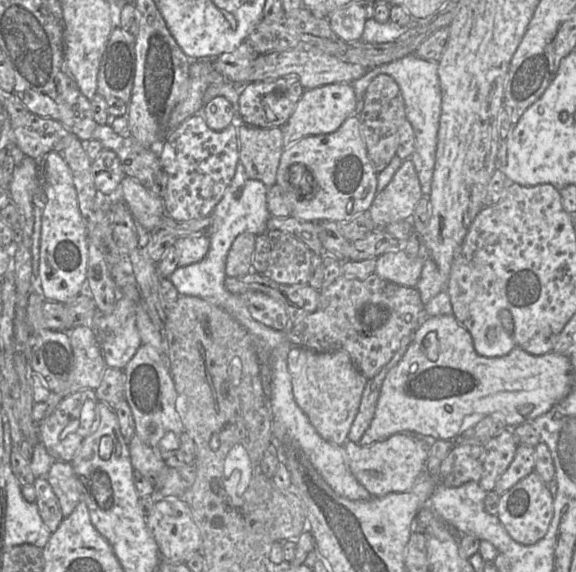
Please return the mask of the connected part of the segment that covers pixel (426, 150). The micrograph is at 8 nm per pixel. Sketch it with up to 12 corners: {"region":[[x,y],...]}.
{"region":[[413,53],[369,68],[357,100],[379,74],[400,87],[415,134],[410,159],[429,196],[442,104],[438,62]]}

